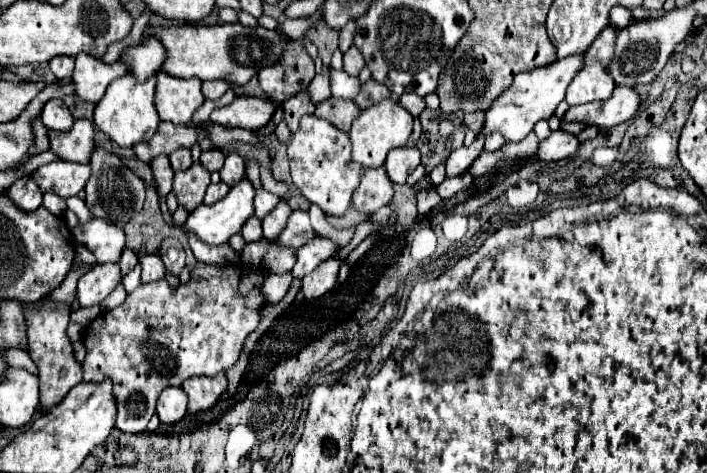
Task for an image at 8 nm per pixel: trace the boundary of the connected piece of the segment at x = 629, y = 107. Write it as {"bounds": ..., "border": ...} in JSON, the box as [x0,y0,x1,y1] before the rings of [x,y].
{"bounds":[563,87,639,129],"border":[[[615,87],[613,95],[605,101],[569,107],[563,121],[583,123],[597,129],[609,129],[629,121],[639,107],[639,95],[631,87]]]}

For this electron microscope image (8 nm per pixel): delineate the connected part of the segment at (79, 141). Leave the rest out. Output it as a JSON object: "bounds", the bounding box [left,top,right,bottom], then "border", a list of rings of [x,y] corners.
{"bounds":[49,119,95,163],"border":[[[77,119],[69,135],[53,135],[53,131],[49,131],[49,139],[51,139],[51,149],[63,161],[85,163],[91,159],[91,153],[95,149],[93,123],[89,119]]]}

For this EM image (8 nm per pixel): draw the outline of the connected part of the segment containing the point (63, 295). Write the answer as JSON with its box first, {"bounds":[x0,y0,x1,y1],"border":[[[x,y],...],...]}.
{"bounds":[47,267,89,305],"border":[[[77,267],[77,269],[71,269],[65,283],[61,287],[57,287],[57,291],[53,291],[53,295],[47,295],[49,299],[55,299],[55,301],[61,301],[65,305],[71,305],[73,303],[73,297],[75,297],[75,287],[77,287],[77,279],[83,275],[83,271],[89,271],[89,267]]]}

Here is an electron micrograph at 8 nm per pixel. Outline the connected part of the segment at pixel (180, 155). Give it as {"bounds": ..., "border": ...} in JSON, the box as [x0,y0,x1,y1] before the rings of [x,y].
{"bounds":[169,147,193,171],"border":[[[185,147],[173,151],[173,153],[169,155],[169,159],[171,159],[173,171],[185,171],[185,169],[189,169],[191,163],[193,163],[193,161],[191,161],[191,151],[185,149]]]}

